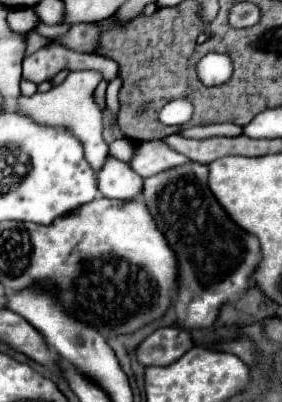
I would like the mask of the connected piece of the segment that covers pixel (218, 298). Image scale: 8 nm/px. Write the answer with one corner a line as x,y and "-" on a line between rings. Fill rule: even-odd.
196,162
144,180
144,202
156,218
156,224
160,224
160,230
166,232
174,252
180,256
180,290
176,296
192,298
192,302
186,302
192,304
192,314
182,314
182,322
166,330
154,330
136,348
136,358
142,366
166,366
184,356
194,346
192,330
212,326
218,308
250,286
252,268
256,268
256,260
260,260
256,238
244,234
228,220
206,182
208,166

